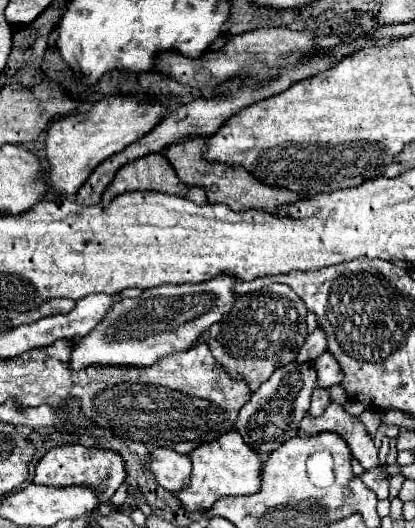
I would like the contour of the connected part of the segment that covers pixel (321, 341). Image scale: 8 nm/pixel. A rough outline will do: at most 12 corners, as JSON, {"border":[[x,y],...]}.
{"border":[[315,330],[301,346],[297,362],[313,362],[327,350],[327,334]]}

